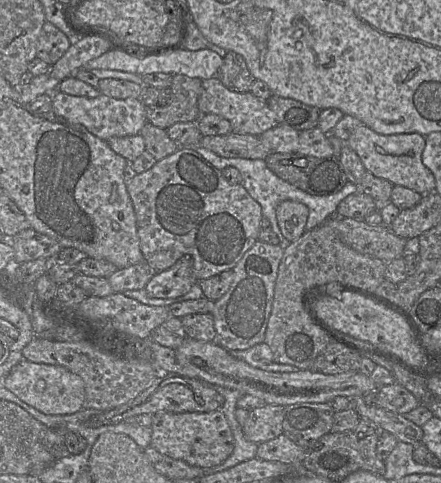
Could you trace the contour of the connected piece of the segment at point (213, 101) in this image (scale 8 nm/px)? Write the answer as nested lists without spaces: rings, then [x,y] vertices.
[[[217,76],[202,81],[202,92],[198,100],[198,108],[201,115],[217,114],[229,120],[232,125],[231,133],[260,136],[265,131],[279,125],[277,115],[270,109],[267,101],[259,99],[250,91],[232,91]]]

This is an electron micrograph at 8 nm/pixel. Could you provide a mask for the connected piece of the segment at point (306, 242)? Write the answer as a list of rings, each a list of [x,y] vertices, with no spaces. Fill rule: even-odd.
[[[326,221],[290,242],[283,251],[278,267],[271,313],[264,336],[264,342],[273,353],[273,361],[300,370],[311,369],[316,357],[330,342],[302,307],[301,294],[304,289],[317,283],[339,281],[375,291],[385,280],[386,263],[346,245]]]

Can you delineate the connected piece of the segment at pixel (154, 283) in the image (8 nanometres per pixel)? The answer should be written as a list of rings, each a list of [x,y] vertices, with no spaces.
[[[184,255],[167,270],[157,272],[144,289],[150,298],[177,298],[188,293],[196,282],[192,257]]]

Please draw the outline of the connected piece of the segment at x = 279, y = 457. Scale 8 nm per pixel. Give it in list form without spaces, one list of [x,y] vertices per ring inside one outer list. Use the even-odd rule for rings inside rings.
[[[284,434],[258,444],[256,458],[277,461],[292,467],[301,467],[304,448],[294,443]]]

